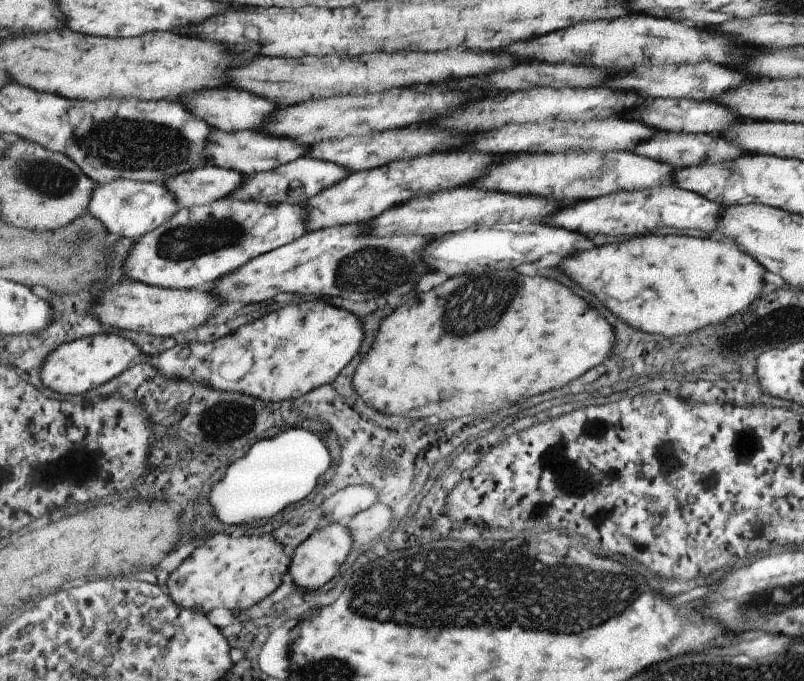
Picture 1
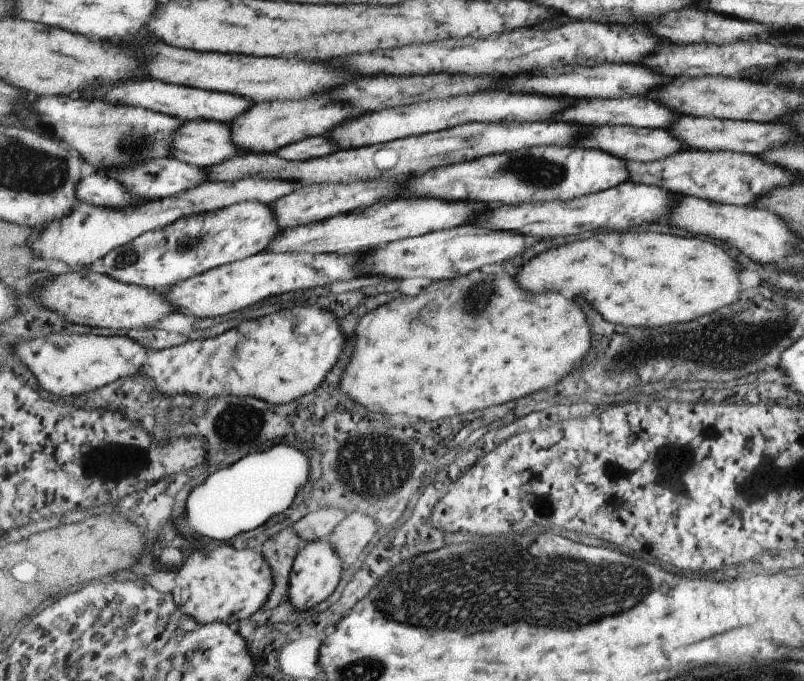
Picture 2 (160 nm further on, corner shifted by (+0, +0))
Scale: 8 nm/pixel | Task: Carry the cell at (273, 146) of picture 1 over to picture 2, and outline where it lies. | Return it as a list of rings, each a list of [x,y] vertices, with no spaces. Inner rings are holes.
[[[188,120],[172,134],[172,157],[206,169],[242,155],[231,140],[231,130],[218,120]]]

